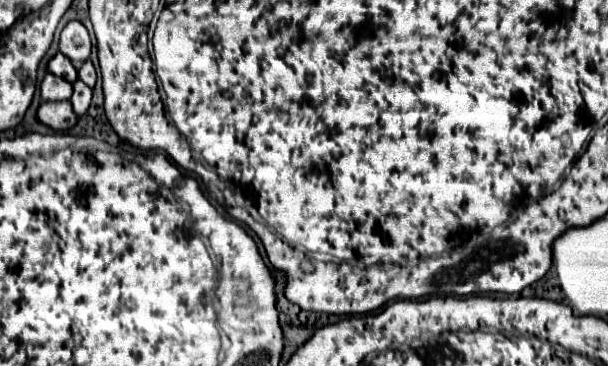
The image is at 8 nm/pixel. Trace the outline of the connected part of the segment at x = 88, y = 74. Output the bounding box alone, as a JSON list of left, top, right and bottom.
[79,61,95,87]

